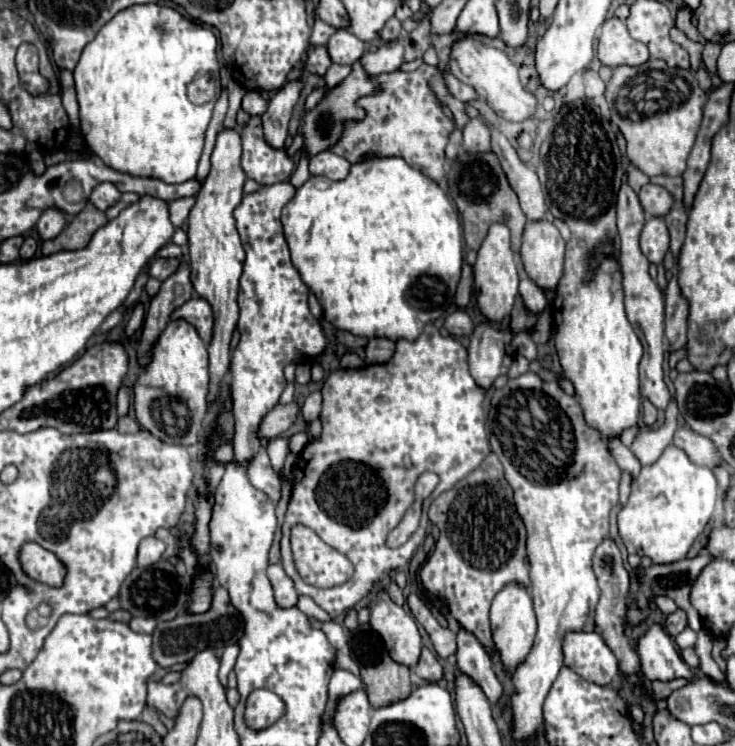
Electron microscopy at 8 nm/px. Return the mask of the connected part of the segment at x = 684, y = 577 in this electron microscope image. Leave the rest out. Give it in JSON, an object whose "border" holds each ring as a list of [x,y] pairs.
{"border":[[[701,552],[699,556],[695,558],[685,558],[685,560],[679,560],[679,562],[671,562],[671,564],[663,564],[663,566],[653,566],[653,568],[643,568],[643,572],[639,576],[639,582],[633,582],[631,580],[631,592],[629,592],[629,598],[631,598],[631,604],[629,604],[629,610],[627,610],[627,624],[639,624],[641,620],[647,618],[649,614],[649,606],[647,602],[657,596],[657,594],[663,594],[663,596],[669,596],[675,600],[675,604],[687,612],[687,618],[689,618],[689,628],[693,628],[695,632],[701,628],[701,618],[699,618],[699,612],[691,606],[689,602],[689,590],[693,586],[693,580],[699,576],[701,568],[705,564],[709,564],[713,558],[705,552]]]}

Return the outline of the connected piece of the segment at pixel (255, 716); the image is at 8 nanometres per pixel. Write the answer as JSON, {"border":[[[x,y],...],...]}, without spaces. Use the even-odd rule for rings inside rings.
{"border":[[[253,690],[247,700],[247,710],[245,710],[245,722],[253,730],[263,730],[275,720],[281,718],[285,712],[283,700],[271,692],[271,690]]]}

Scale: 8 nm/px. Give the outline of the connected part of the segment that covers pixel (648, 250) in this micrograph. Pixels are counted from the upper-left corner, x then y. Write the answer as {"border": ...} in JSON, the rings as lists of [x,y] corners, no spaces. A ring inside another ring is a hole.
{"border":[[[649,218],[641,232],[641,250],[651,264],[663,264],[669,250],[669,230],[663,218]]]}

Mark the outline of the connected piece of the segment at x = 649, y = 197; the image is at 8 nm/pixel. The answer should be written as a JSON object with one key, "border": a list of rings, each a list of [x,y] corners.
{"border":[[[645,184],[639,192],[639,200],[647,216],[665,216],[675,204],[673,194],[669,190],[663,190],[663,186],[655,184]]]}

